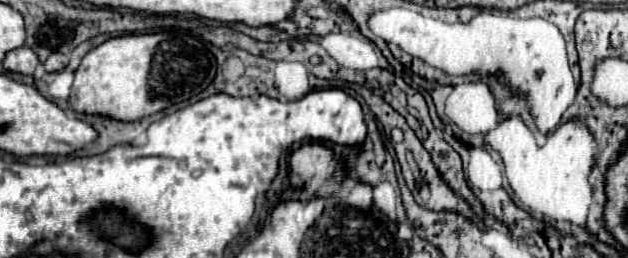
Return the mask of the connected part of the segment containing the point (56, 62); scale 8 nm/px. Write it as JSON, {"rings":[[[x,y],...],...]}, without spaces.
{"rings":[[[51,54],[51,56],[47,58],[47,62],[45,62],[45,70],[47,70],[47,72],[59,72],[59,70],[63,70],[67,64],[69,64],[69,56],[65,56],[65,54]]]}

